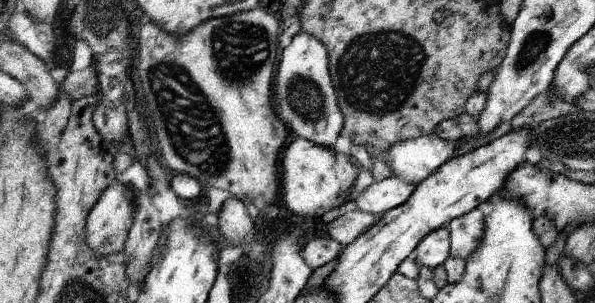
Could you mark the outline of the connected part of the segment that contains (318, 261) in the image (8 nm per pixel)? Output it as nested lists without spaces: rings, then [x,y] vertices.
[[[318,230],[314,237],[304,242],[302,249],[301,257],[312,270],[315,270],[336,259],[343,246],[329,237],[325,231]]]

